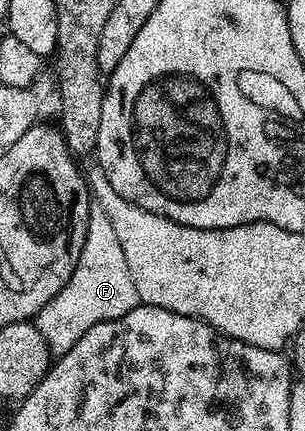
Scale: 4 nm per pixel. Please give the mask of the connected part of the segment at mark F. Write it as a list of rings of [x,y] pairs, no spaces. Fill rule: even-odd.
[[[92,204],[85,247],[81,247],[81,259],[77,259],[77,267],[73,267],[69,283],[65,283],[65,287],[61,287],[61,291],[57,291],[57,295],[53,295],[53,299],[41,307],[41,311],[33,318],[33,324],[37,331],[41,331],[52,358],[58,359],[73,351],[73,343],[77,343],[77,339],[81,339],[89,327],[121,319],[121,315],[129,315],[129,311],[140,304],[137,287],[133,287],[133,275],[129,275],[129,263],[125,263],[125,254],[113,222],[99,205]]]

